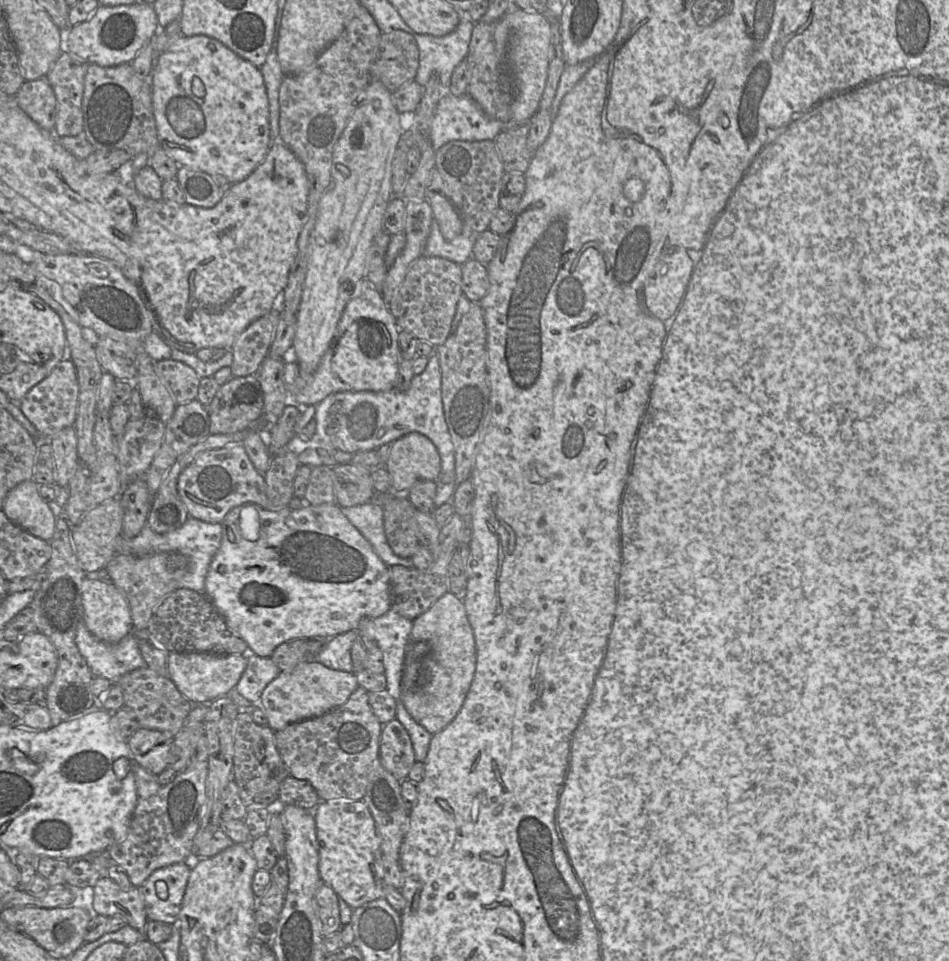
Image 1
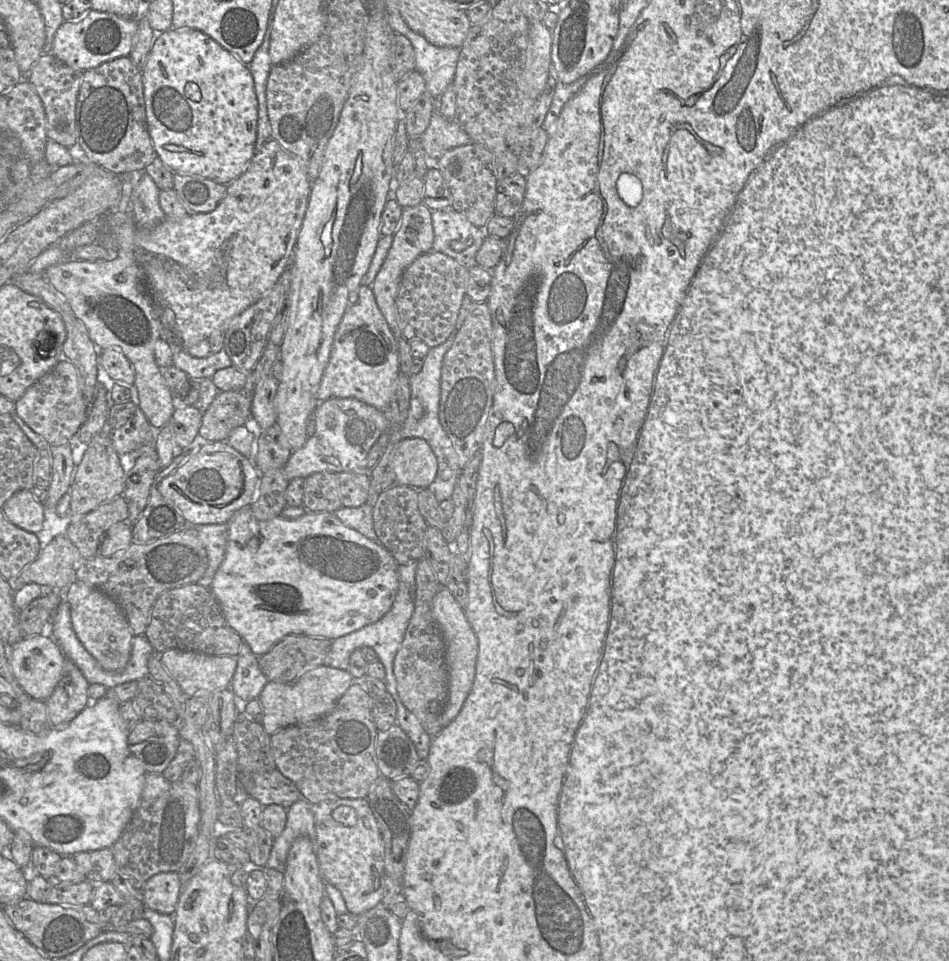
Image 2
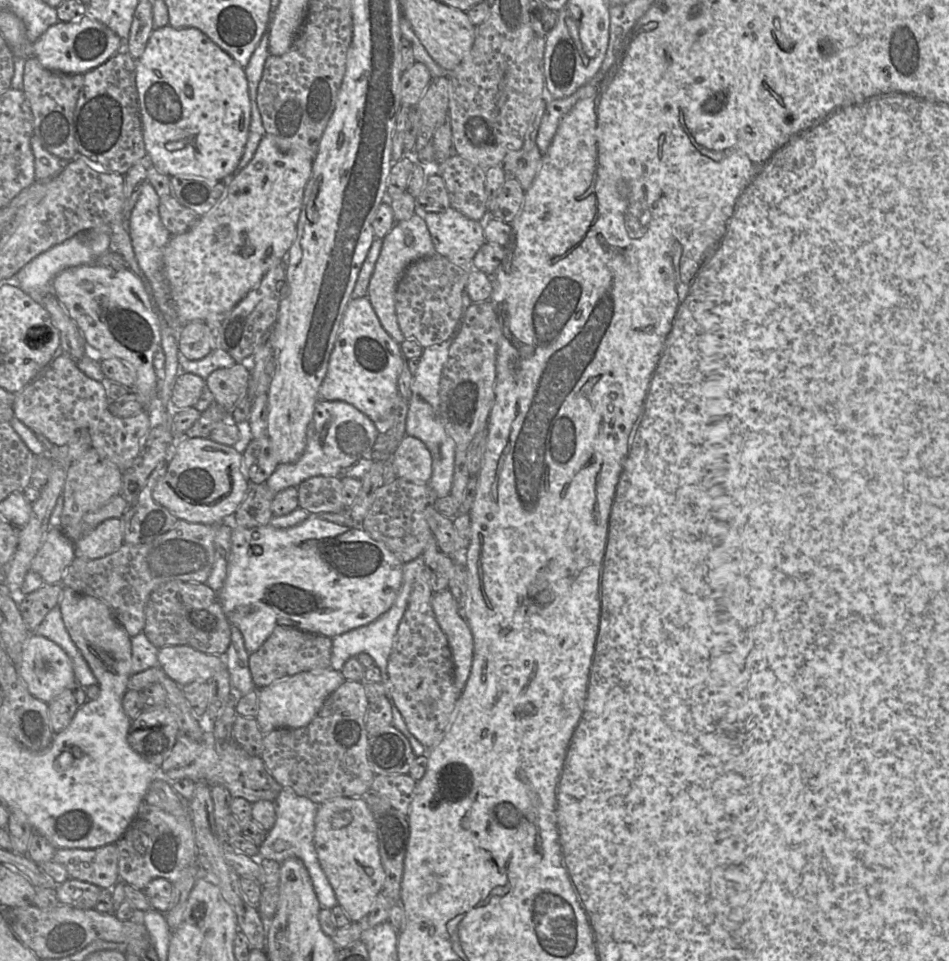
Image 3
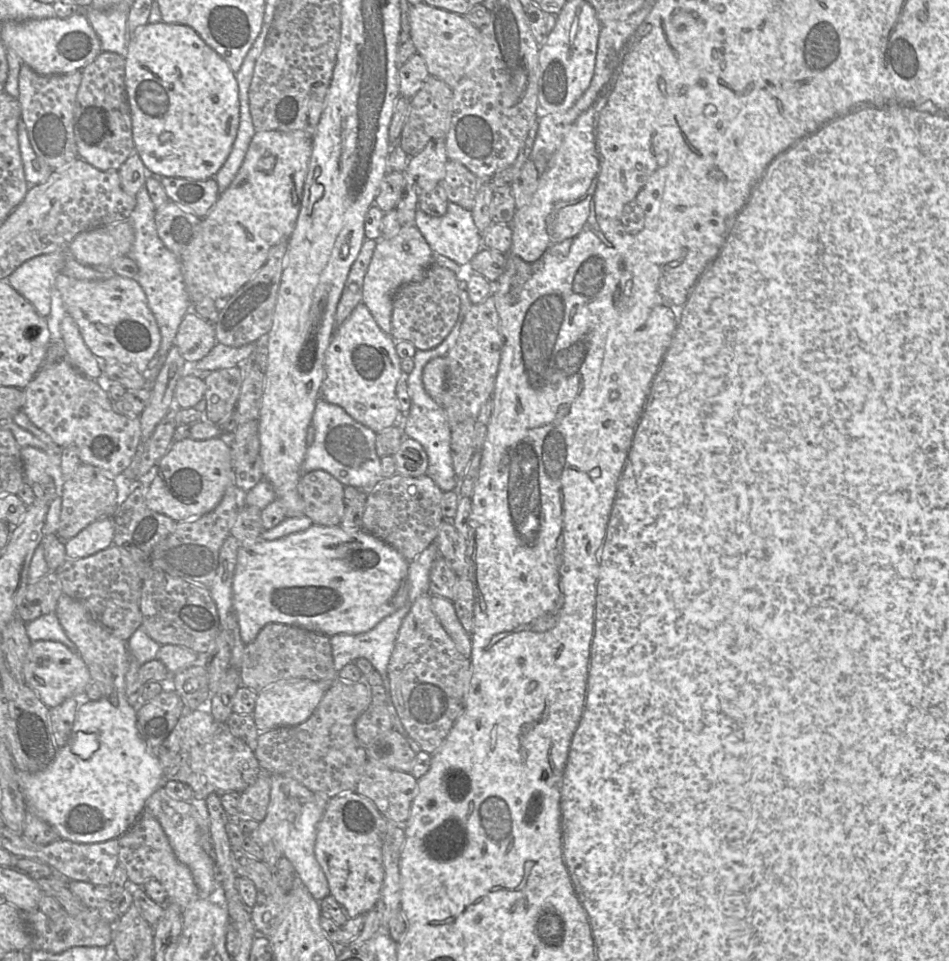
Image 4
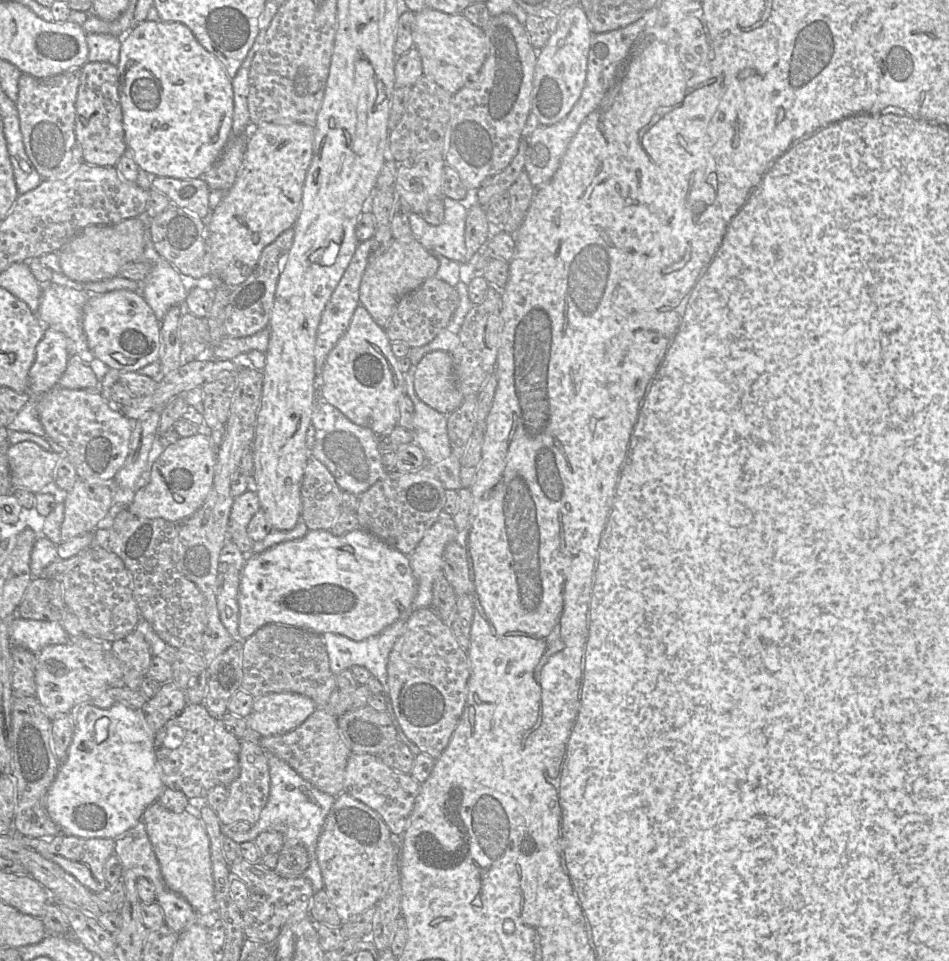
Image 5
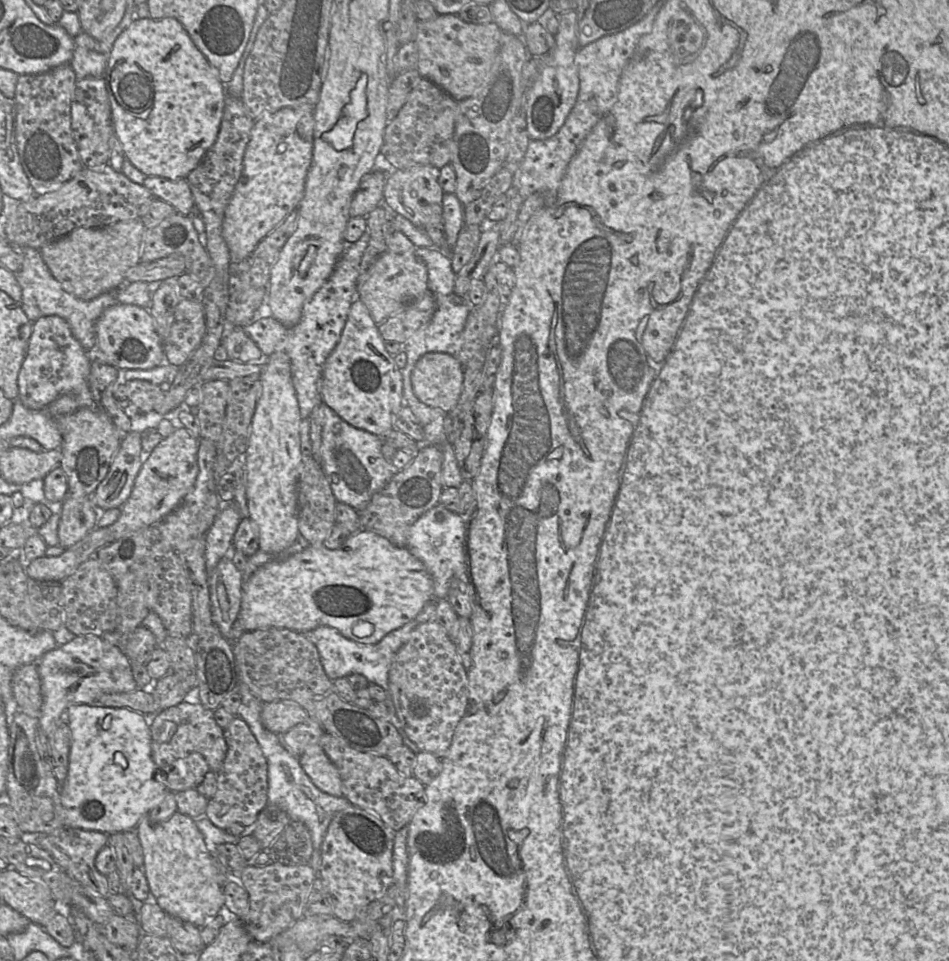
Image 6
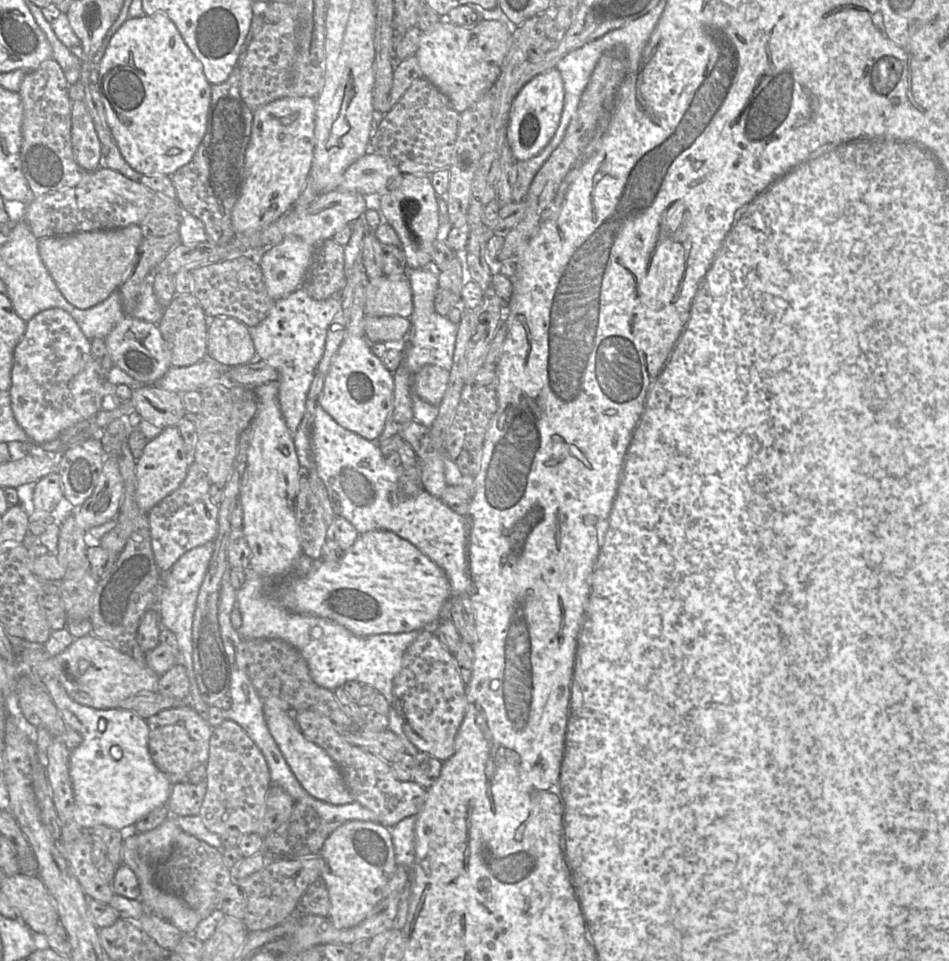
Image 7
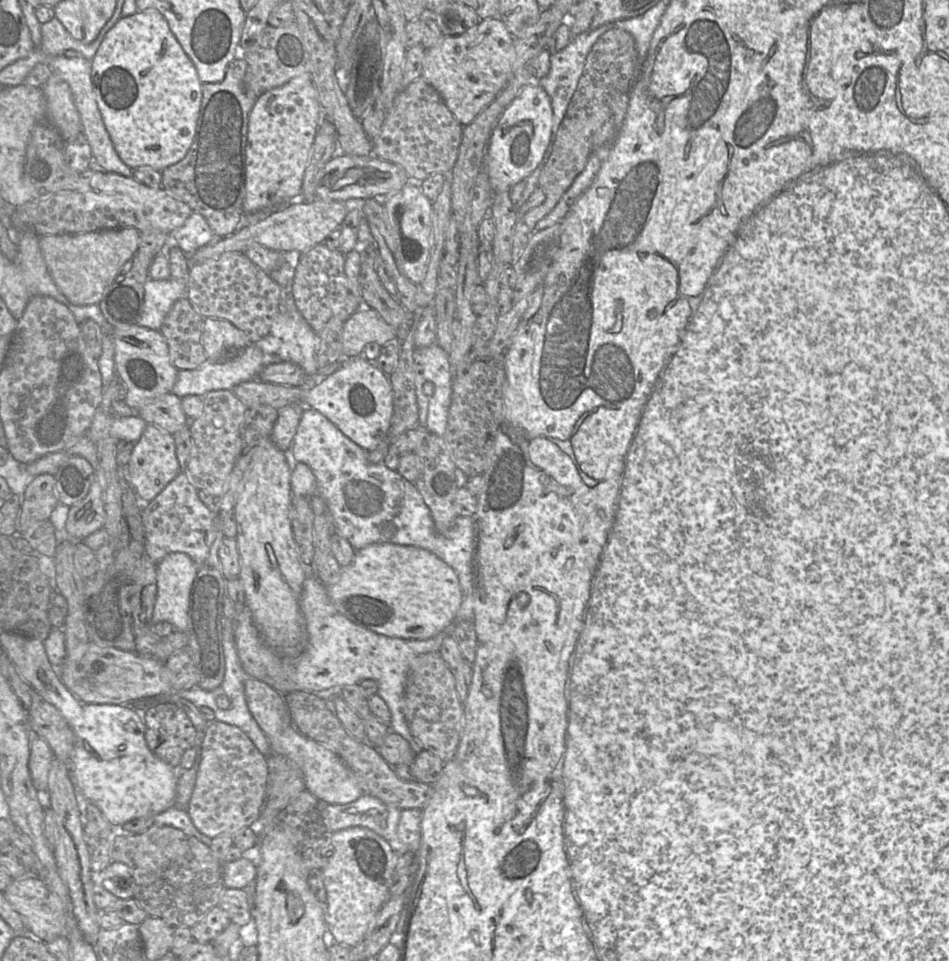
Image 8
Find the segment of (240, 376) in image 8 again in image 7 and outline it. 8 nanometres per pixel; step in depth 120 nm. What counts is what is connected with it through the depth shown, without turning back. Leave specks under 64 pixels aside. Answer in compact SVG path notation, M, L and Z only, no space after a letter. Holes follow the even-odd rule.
M206 355L191 366L169 367L166 374L153 386L178 394L189 391L200 392L216 384L223 384L225 387L231 388L240 384L231 382L227 377L227 371L230 367L232 366L220 364Z

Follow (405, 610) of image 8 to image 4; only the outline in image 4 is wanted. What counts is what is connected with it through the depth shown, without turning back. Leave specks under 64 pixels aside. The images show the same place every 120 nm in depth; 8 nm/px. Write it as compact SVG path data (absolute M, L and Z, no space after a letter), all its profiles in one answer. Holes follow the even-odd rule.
M312 524L304 531L289 534L276 540L267 541L258 538L255 541L246 541L242 543L238 549L232 584L233 603L240 627L241 639L246 645L251 643L257 637L260 630L270 623L297 625L329 637L336 634L357 635L367 632L375 627L382 619L405 605L408 598L409 562L410 561L406 560L395 548L371 533L365 530L345 530L340 525L321 526Z

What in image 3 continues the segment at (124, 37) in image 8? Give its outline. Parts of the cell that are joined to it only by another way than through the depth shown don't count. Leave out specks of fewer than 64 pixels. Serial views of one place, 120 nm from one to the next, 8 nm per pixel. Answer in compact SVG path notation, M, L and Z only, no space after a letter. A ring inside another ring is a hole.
M169 25L157 28L153 30L142 56L136 62L136 87L147 157L159 173L168 176L193 175L207 181L228 181L235 174L248 140L251 107L244 68L231 56L196 28L173 28Z

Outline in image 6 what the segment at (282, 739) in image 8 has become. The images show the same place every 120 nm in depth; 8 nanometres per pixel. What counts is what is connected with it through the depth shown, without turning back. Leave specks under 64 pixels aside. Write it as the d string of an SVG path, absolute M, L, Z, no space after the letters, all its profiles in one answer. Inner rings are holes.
M320 745L309 746L299 756L299 762L317 788L332 796L343 796L339 770Z

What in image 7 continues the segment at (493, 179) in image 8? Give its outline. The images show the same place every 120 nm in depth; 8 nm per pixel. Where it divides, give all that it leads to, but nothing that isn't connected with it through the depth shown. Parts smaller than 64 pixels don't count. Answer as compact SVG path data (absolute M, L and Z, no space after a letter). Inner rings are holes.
M552 68L527 82L514 98L507 124L507 139L517 161L538 155L554 136L564 106L564 85L560 72Z

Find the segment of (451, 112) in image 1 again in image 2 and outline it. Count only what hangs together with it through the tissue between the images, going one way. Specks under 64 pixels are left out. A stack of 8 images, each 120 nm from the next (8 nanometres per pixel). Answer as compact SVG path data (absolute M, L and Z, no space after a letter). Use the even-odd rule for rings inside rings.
M438 110L421 136L421 147L427 158L437 161L448 150L471 143L461 125L455 119L446 119Z

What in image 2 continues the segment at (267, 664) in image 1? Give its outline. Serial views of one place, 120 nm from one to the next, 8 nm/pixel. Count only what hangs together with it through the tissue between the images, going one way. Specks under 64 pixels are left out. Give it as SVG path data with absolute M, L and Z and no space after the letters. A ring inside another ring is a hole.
M245 641L242 642L236 657L237 667L231 680L230 689L246 702L258 699L268 682L259 668L259 657L253 654Z

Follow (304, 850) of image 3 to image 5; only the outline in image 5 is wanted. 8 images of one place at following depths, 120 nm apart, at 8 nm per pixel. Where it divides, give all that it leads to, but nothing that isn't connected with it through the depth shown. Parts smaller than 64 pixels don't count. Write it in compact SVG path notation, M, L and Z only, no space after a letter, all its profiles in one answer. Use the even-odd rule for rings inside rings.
M266 753L270 772L270 793L267 804L262 810L258 821L247 832L234 832L223 826L223 834L238 844L255 841L264 831L277 831L284 836L286 844L301 844L307 850L309 865L304 872L312 884L313 890L318 892L324 888L321 869L316 856L316 847L327 815L336 797L326 794L302 778L289 764L277 756Z

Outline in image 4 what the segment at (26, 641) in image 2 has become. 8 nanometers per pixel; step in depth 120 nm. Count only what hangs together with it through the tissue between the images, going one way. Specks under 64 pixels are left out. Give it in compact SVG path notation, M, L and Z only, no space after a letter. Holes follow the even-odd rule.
M50 640L32 642L26 656L23 673L24 683L33 689L49 708L56 707L66 699L86 692L92 680L87 665L78 653L71 651L61 642Z

